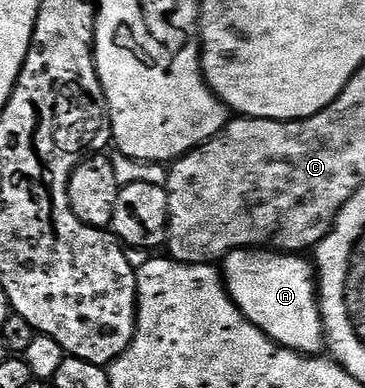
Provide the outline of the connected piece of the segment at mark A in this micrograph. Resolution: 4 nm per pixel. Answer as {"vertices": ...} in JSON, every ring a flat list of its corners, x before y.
{"vertices":[[268,247,236,249,223,259,223,280,242,314,269,339,295,353,317,355,327,345,325,324,321,318,317,275,314,266,305,259]]}

